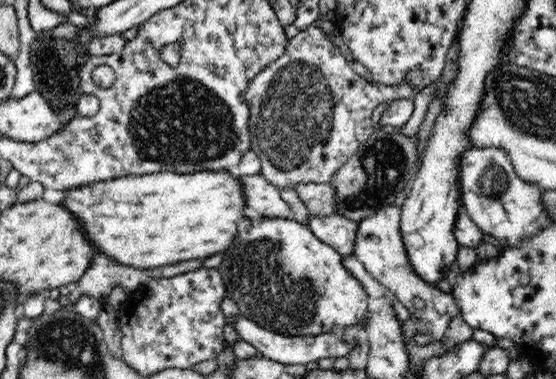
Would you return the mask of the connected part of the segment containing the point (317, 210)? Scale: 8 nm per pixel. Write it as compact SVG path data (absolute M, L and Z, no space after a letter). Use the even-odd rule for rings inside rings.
M297 184L294 192L306 205L309 214L328 216L334 213L334 189L330 184Z

